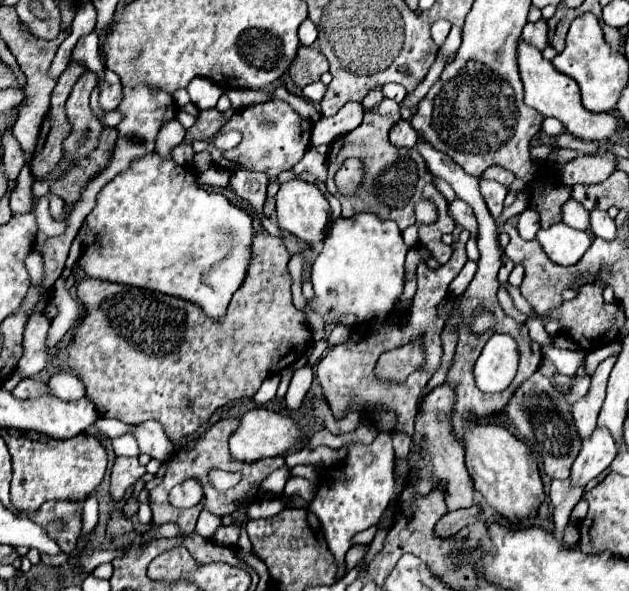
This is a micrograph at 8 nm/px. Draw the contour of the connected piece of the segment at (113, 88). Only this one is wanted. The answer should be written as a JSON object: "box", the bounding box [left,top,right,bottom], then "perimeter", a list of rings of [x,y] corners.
{"box":[99,69,121,111],"perimeter":[[[105,69],[101,93],[99,93],[99,107],[103,111],[113,111],[113,109],[117,109],[119,101],[121,101],[121,79],[117,73]]]}

